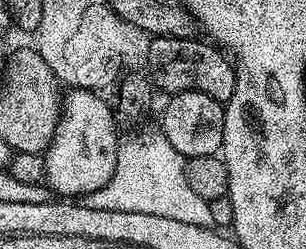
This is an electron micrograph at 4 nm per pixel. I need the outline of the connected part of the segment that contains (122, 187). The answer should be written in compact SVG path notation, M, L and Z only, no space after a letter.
M148 128L145 132L136 132L125 139L118 150L118 162L114 170L114 178L102 186L102 190L94 190L94 194L83 197L82 202L94 210L126 210L130 214L158 214L158 218L175 218L178 222L186 222L190 226L212 228L213 215L210 214L209 201L203 200L186 182L186 158L170 146L163 131Z

